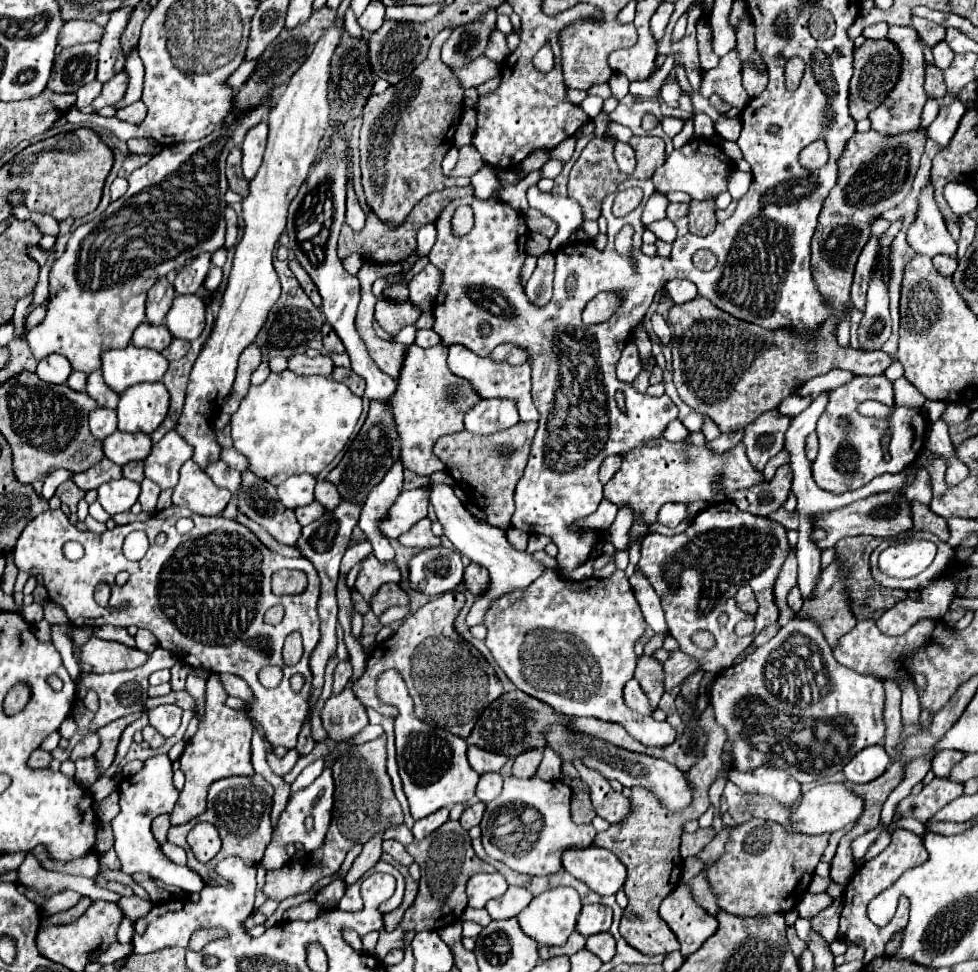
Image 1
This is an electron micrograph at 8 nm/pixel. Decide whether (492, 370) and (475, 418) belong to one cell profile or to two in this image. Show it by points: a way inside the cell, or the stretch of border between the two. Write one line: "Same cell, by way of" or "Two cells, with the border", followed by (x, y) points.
Two cells, with the border (480, 400), (488, 400), (493, 398), (513, 399), (517, 403), (520, 421)

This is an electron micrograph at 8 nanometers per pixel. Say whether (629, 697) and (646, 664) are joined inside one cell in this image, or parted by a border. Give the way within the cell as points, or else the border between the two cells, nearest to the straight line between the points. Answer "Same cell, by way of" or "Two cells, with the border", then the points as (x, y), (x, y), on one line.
Two cells, with the border (634, 678), (636, 678), (636, 681), (638, 681), (640, 687), (642, 687), (644, 693), (648, 696), (649, 702), (652, 704), (652, 707), (655, 710)

